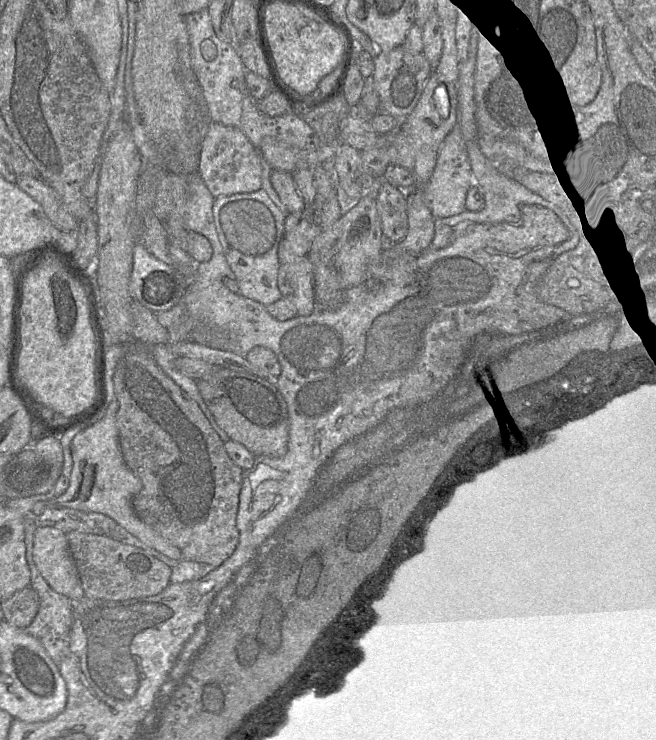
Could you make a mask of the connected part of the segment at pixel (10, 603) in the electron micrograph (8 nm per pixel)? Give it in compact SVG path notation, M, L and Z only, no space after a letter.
M27 586L1 602L3 619L12 626L25 630L33 621L39 609L36 591Z

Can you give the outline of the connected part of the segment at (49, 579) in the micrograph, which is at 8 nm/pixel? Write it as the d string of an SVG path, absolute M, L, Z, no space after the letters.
M39 527L34 533L33 561L42 577L57 593L70 601L84 596L67 534L54 527Z

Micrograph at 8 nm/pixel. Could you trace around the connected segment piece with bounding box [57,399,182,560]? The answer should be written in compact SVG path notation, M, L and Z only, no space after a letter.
M114 399L96 419L89 422L71 443L73 468L70 485L66 492L57 498L63 507L84 512L98 512L113 519L130 534L144 544L153 547L168 558L182 560L180 550L170 544L151 526L144 523L134 512L133 497L141 490L141 480L126 466L119 447L116 413L118 402Z

